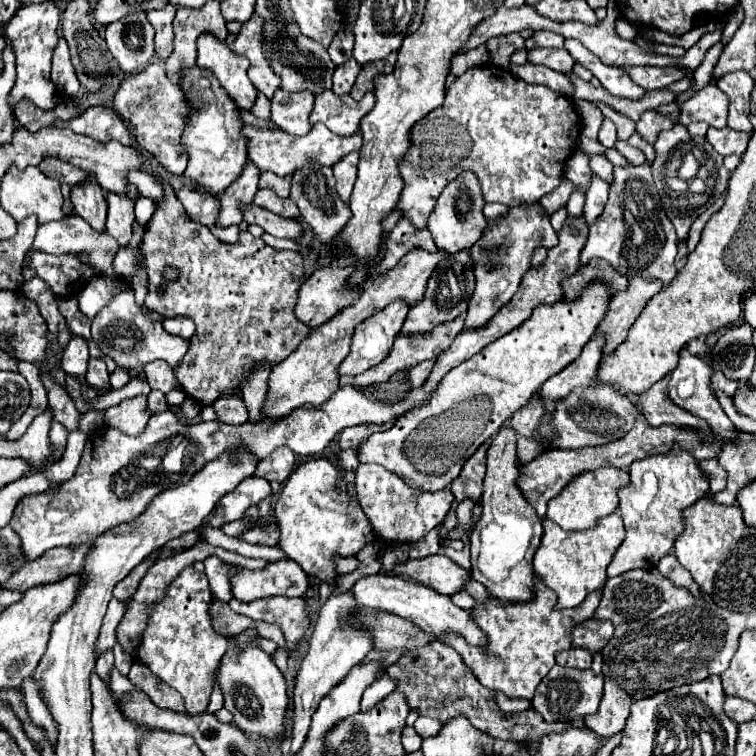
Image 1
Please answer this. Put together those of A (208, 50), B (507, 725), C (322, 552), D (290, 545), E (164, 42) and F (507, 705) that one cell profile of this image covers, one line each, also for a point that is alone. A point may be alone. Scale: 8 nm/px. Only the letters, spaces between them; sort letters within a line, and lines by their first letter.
A
B
C D
E
F

